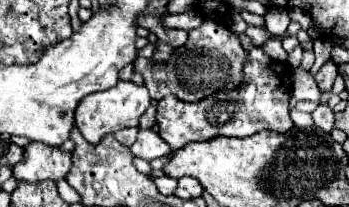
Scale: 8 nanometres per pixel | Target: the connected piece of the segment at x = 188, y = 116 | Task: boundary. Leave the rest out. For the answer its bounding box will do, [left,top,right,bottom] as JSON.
[157,34,293,152]

